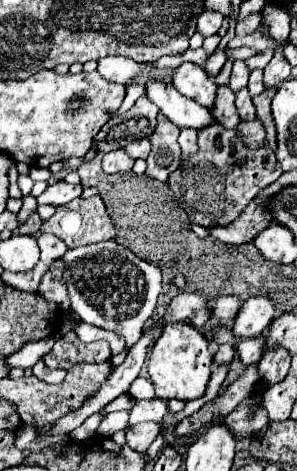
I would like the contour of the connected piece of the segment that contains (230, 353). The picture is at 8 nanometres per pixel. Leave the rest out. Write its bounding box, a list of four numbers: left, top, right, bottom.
[214,343,234,365]

